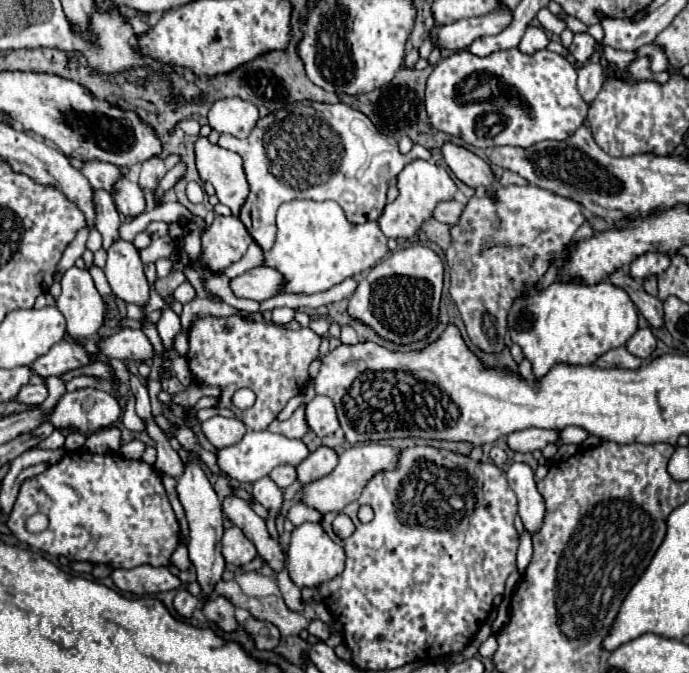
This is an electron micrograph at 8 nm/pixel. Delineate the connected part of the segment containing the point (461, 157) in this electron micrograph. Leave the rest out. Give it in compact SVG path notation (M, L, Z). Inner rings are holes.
M451 141L443 143L441 147L445 159L447 159L447 165L449 169L469 187L477 189L479 185L485 187L487 191L493 191L495 189L495 181L493 181L493 173L487 165L487 161L483 161L479 155L475 155L473 151L461 147L461 145L455 145Z

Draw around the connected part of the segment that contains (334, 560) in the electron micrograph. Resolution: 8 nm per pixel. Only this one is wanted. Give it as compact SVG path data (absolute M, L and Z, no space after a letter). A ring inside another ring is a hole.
M303 523L293 529L291 533L291 545L287 555L287 569L289 577L297 587L319 587L327 579L333 579L339 575L345 567L345 551L341 545L337 545L319 523Z

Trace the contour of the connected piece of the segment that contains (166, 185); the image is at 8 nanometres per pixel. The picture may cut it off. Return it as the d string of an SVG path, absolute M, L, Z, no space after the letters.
M177 163L163 179L161 179L161 183L157 185L157 189L155 189L155 199L157 199L157 203L161 203L161 199L163 199L163 195L175 185L175 181L181 177L185 173L185 165L183 163Z

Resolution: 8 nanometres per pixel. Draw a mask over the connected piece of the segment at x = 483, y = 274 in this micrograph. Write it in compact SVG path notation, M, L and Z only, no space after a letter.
M507 185L491 193L483 193L481 197L473 195L457 225L451 225L451 245L445 251L449 275L451 275L451 299L455 301L461 319L467 327L467 333L471 341L483 349L483 351L501 351L505 347L505 333L507 333L507 311L513 305L513 299L521 295L521 289L527 283L539 281L545 271L551 265L551 259L555 259L571 241L573 233L585 223L585 215L581 211L581 205L573 199L561 197L557 193L551 193L547 189L535 187L535 185Z

